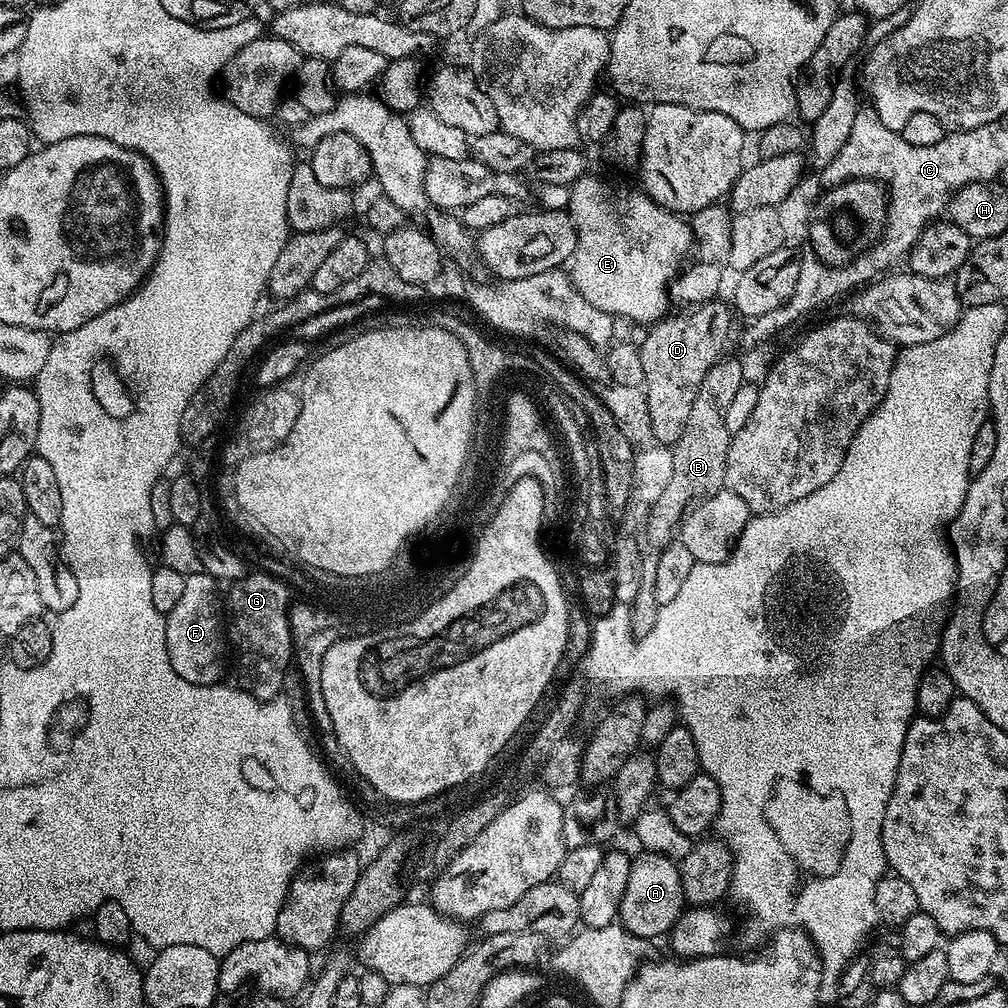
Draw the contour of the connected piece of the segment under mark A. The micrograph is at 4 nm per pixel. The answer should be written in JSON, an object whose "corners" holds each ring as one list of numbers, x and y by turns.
{"corners":[[641,851,630,866,630,879,626,882,626,894,622,894,619,923,630,934,655,941,656,936,668,934,686,908,682,894,682,878,677,861,662,854]]}

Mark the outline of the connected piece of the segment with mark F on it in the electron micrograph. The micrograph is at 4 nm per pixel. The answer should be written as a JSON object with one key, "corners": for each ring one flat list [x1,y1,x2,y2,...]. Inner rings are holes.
{"corners":[[189,571,181,600,166,613,166,650,174,674,191,684,221,683,224,672,224,632,220,629,220,612,216,609,218,582,209,572]]}

